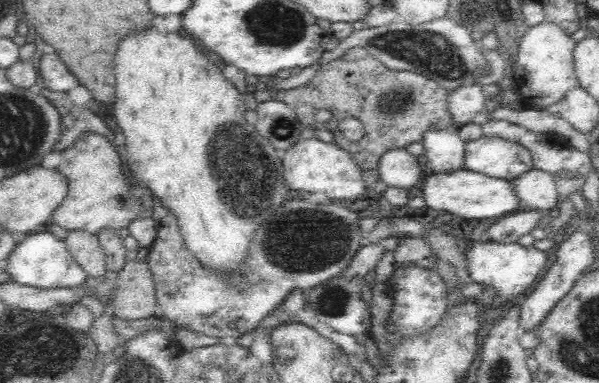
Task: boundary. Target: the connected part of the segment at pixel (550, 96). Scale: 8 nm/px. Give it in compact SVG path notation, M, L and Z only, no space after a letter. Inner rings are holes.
M542 22L538 26L528 28L519 43L518 64L515 70L517 90L519 93L524 94L525 106L548 111L569 90L578 86L573 65L573 47L574 43L559 26Z

